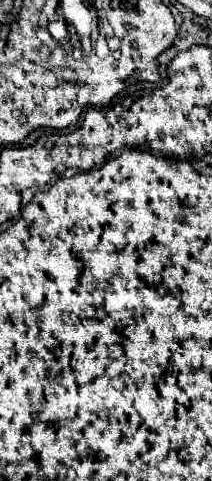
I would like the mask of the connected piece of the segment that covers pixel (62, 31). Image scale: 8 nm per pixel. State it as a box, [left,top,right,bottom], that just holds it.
[48,19,68,42]

